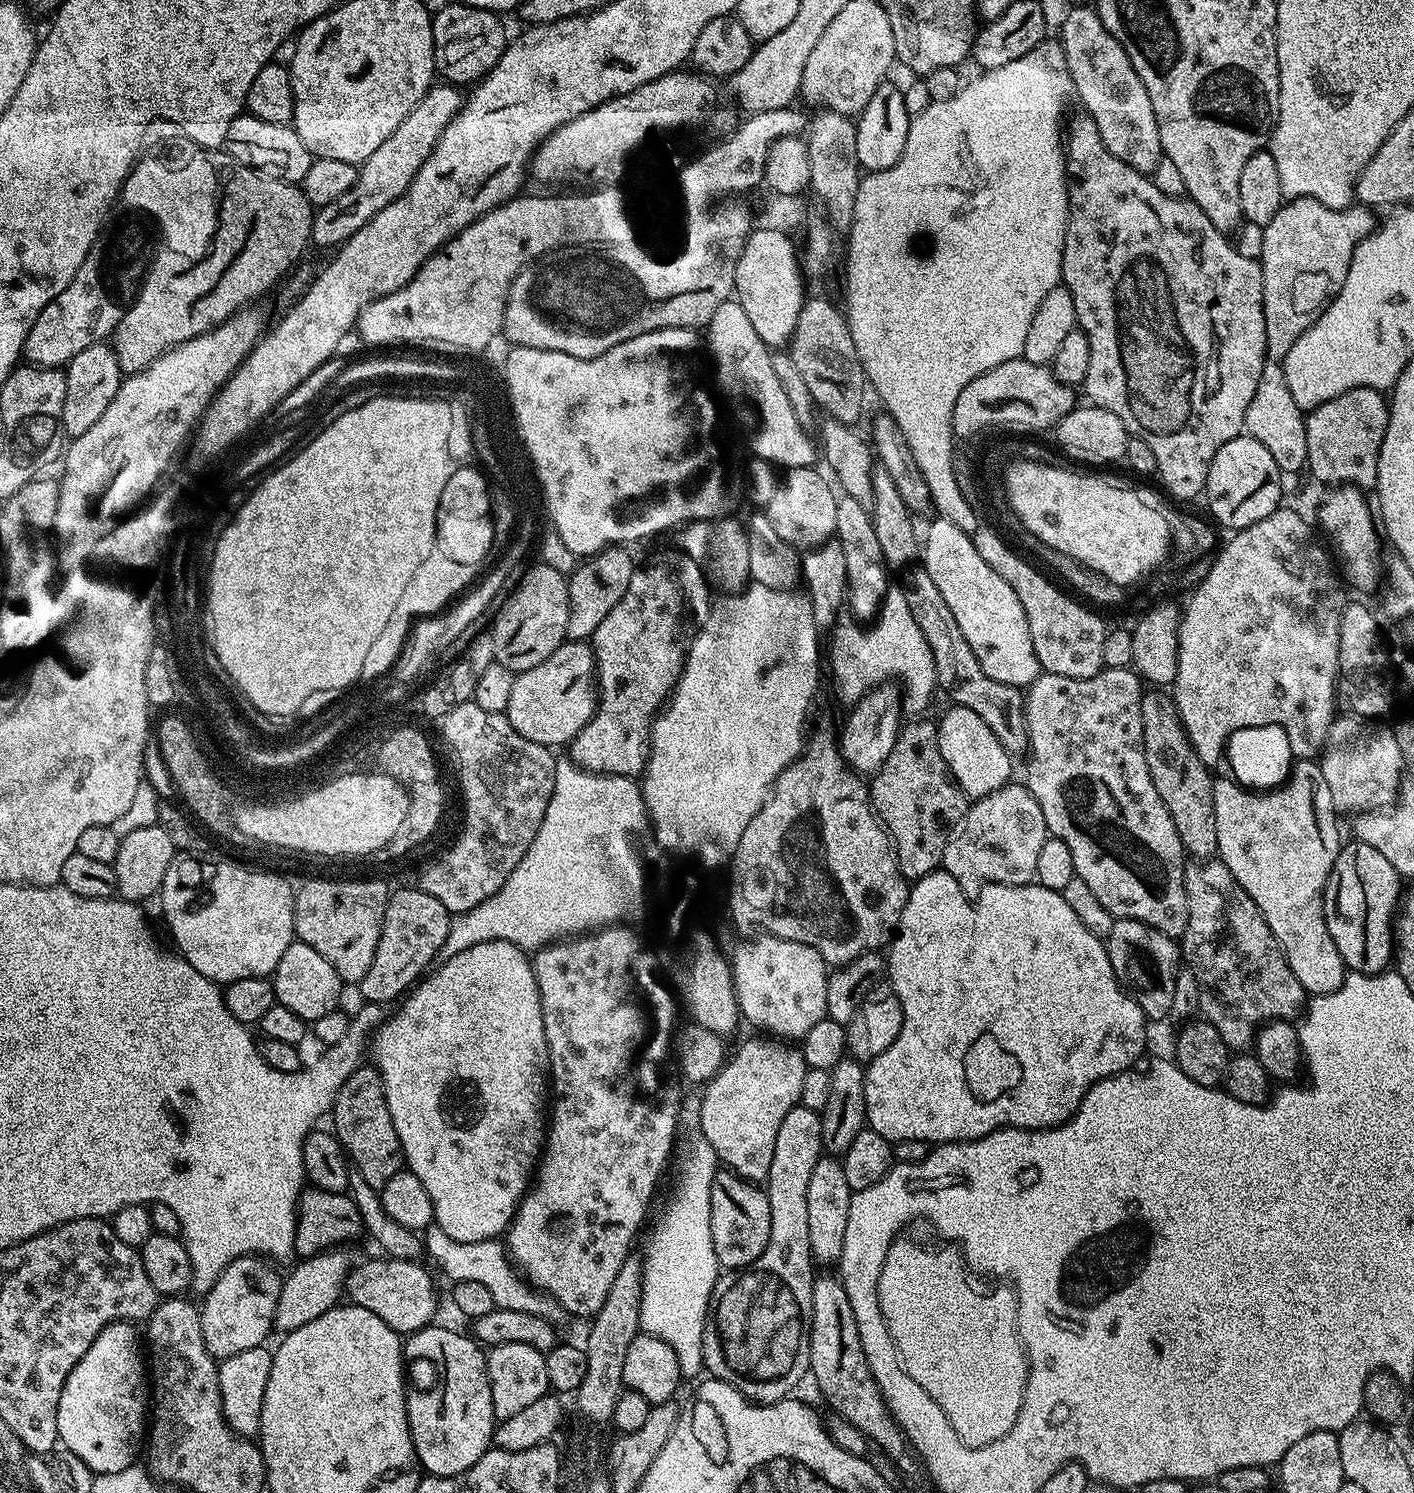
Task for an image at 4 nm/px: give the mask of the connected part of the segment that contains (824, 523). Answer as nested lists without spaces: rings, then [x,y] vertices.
[[[816,466],[787,469],[779,477],[774,498],[770,498],[766,506],[770,522],[774,522],[774,530],[778,530],[778,534],[798,550],[817,548],[836,535],[838,492],[830,483],[829,477],[824,477],[818,469]]]

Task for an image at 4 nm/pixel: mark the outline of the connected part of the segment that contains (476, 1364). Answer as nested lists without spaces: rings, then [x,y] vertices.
[[[429,1326],[419,1328],[403,1341],[402,1355],[406,1365],[408,1429],[419,1467],[429,1476],[462,1474],[482,1458],[494,1440],[498,1423],[494,1402],[490,1398],[488,1361],[483,1347],[471,1335],[463,1336],[452,1328]]]

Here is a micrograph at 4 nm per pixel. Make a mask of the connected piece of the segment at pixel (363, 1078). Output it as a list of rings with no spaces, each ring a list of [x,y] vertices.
[[[372,1066],[356,1068],[338,1090],[330,1113],[334,1135],[344,1147],[351,1167],[377,1190],[386,1186],[394,1174],[405,1167],[404,1151],[400,1145],[402,1137],[397,1134],[392,1115],[386,1102],[384,1080]]]

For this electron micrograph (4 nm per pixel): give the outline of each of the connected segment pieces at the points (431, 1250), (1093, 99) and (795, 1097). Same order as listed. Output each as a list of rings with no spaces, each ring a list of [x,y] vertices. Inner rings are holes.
[[[435,1226],[423,1229],[422,1239],[427,1259],[432,1259],[449,1276],[449,1281],[482,1282],[482,1286],[486,1286],[486,1290],[490,1290],[497,1308],[522,1310],[522,1314],[543,1316],[545,1320],[553,1322],[559,1321],[559,1316],[565,1315],[564,1307],[553,1296],[525,1283],[499,1239],[458,1242],[458,1238],[450,1238],[450,1234],[446,1234],[446,1230]]]
[[[1095,7],[1070,9],[1064,16],[1058,43],[1064,50],[1075,99],[1080,99],[1083,111],[1094,118],[1106,150],[1136,172],[1152,174],[1162,157],[1154,106],[1150,106],[1150,94],[1146,94],[1142,78],[1130,66],[1126,50],[1102,26],[1099,11]]]
[[[760,1038],[764,1040],[744,1040],[736,1053],[729,1055],[713,1080],[703,1085],[704,1097],[699,1097],[699,1135],[714,1150],[717,1161],[732,1172],[717,1171],[710,1190],[710,1238],[714,1238],[714,1254],[721,1269],[739,1270],[753,1264],[766,1250],[770,1238],[770,1202],[763,1187],[755,1188],[744,1180],[767,1181],[770,1161],[774,1158],[774,1142],[778,1138],[778,1126],[790,1110],[800,1104],[802,1082],[808,1073],[808,1064],[799,1047],[780,1038]]]

